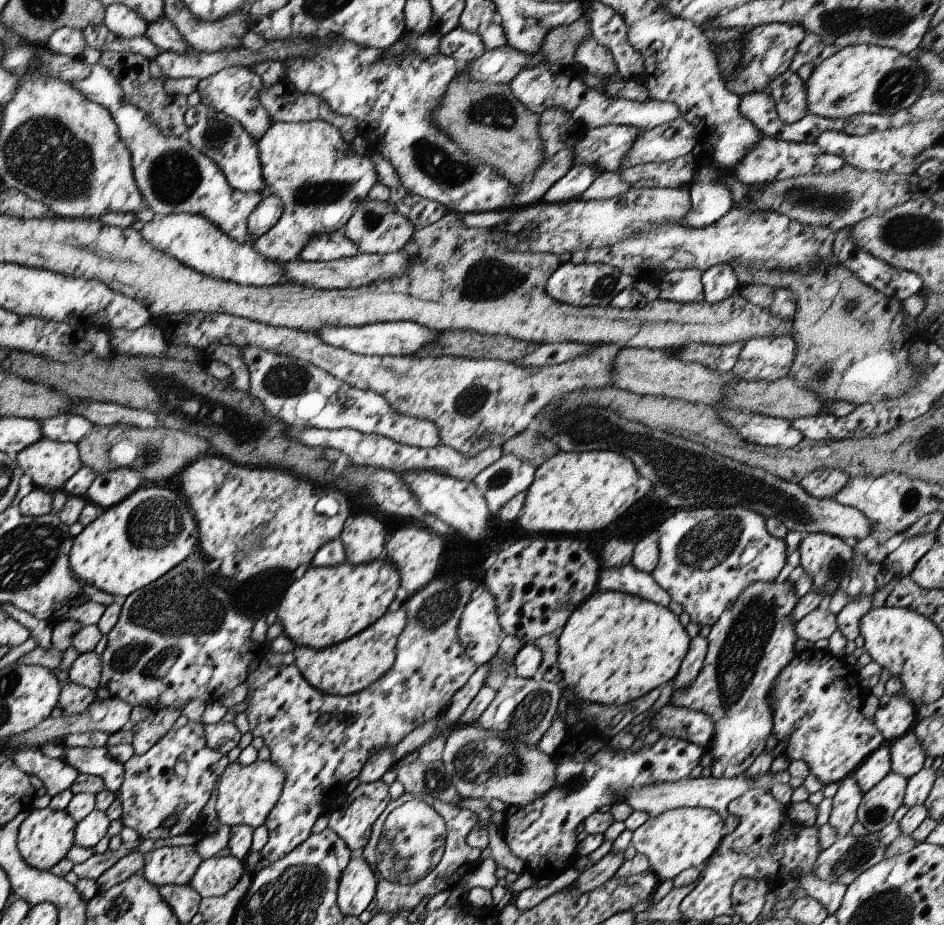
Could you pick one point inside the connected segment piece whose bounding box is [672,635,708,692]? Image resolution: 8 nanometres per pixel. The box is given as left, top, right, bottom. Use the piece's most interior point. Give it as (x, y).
(693, 661)

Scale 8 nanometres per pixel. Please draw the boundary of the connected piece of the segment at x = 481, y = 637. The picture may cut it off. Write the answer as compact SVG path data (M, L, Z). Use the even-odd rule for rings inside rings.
M483 591L466 604L456 634L464 654L479 667L498 652L498 640L502 631L496 612L496 598L490 591Z

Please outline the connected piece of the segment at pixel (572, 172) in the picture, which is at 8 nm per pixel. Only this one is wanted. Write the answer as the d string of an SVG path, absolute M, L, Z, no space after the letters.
M590 164L582 166L573 166L560 180L557 180L546 190L542 196L542 202L548 204L558 204L559 202L568 202L572 199L578 199L578 196L598 178L600 170Z

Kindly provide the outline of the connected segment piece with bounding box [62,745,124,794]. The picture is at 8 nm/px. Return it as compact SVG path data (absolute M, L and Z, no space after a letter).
M65 746L64 762L76 768L79 774L96 775L103 778L105 789L116 794L122 786L124 765L118 764L107 755L107 748Z

